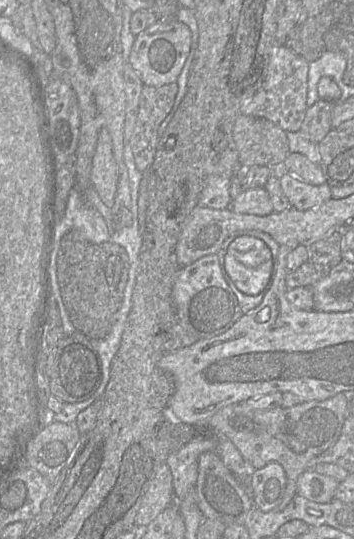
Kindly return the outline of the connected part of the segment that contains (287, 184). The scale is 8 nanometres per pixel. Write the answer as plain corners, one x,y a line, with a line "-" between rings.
280,168
274,169
274,173
280,179
281,189
293,208
300,211
314,209
332,198
328,183
314,186
298,180

